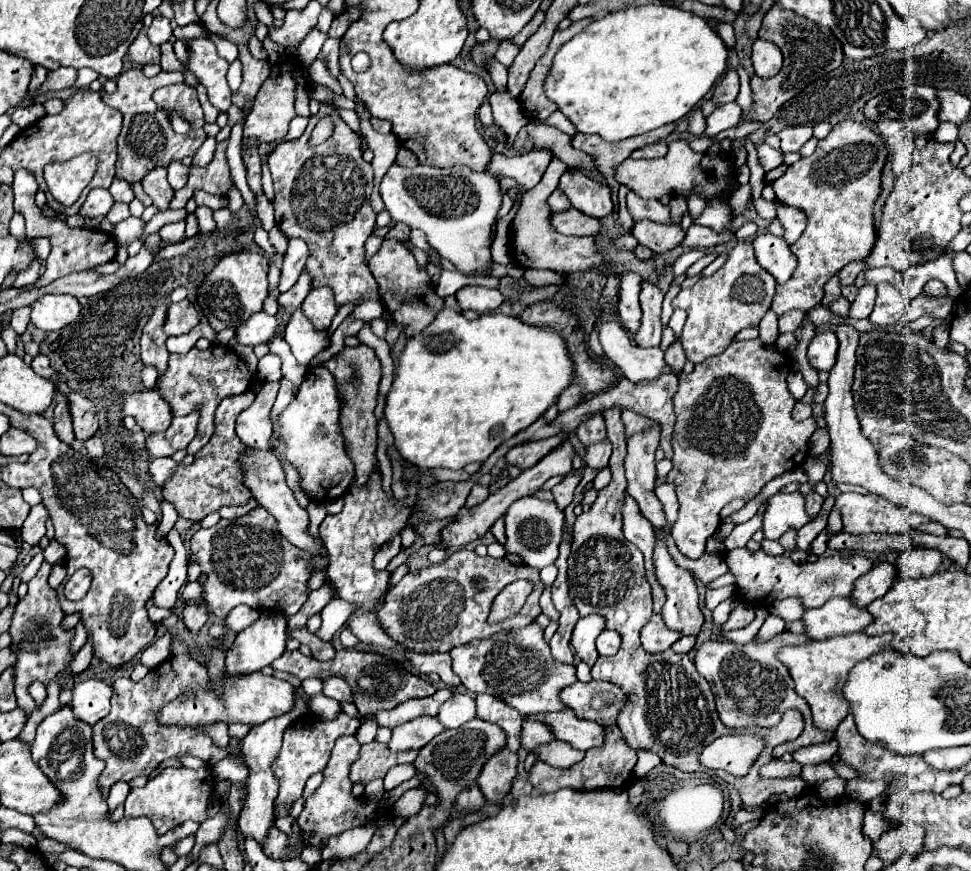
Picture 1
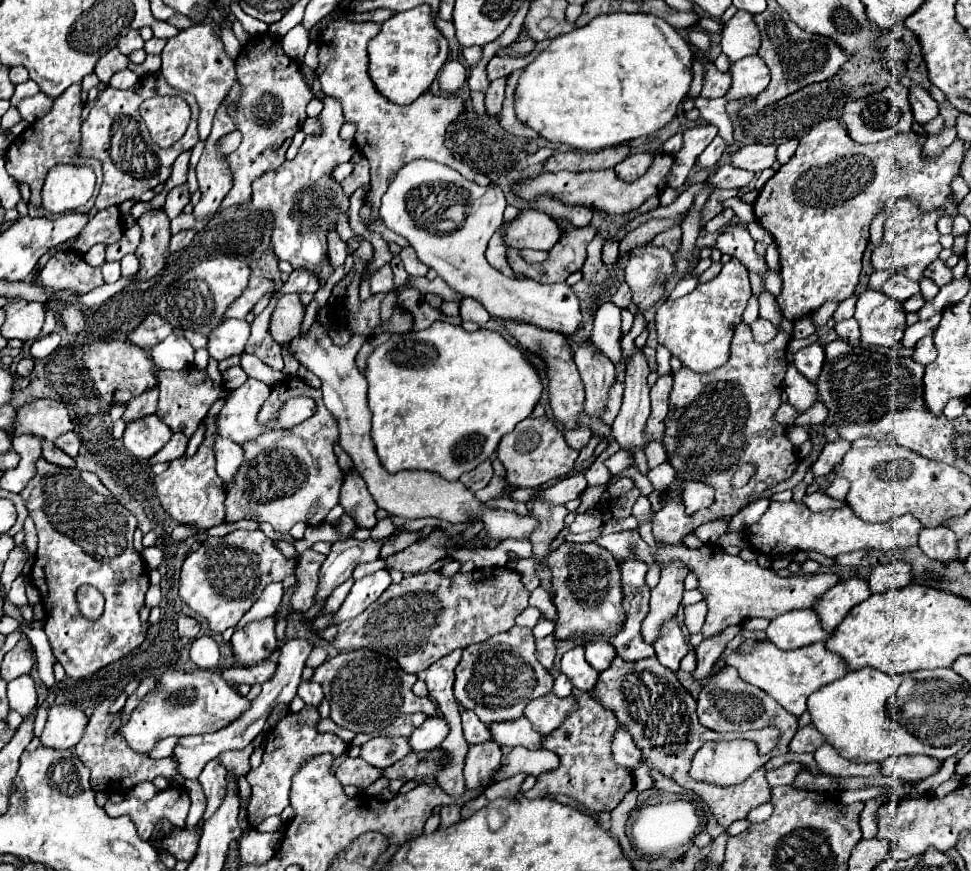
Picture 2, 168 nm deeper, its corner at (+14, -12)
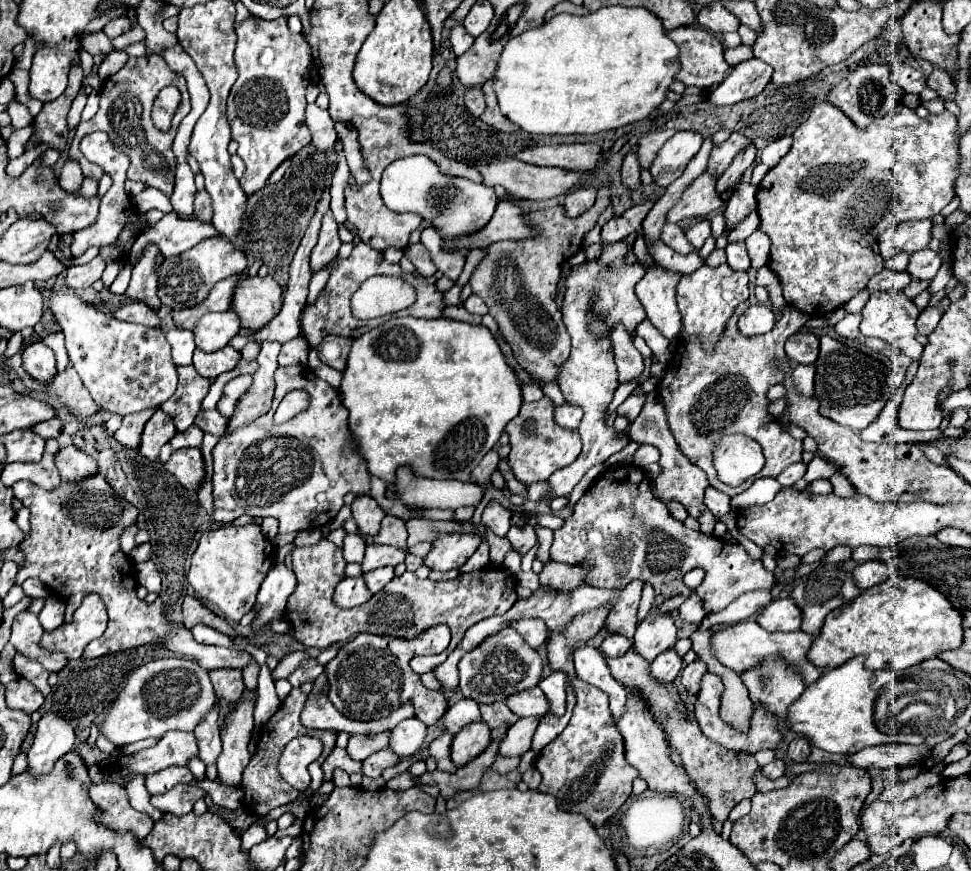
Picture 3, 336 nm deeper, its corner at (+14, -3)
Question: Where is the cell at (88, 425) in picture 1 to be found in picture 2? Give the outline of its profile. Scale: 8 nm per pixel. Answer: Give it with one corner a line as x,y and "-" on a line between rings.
35,400
17,410
15,434
33,434
45,440
55,442
57,436
63,436
73,430
71,416
67,408
57,400

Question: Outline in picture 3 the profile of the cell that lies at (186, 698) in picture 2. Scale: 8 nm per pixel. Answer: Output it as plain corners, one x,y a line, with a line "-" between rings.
185,657
149,661
133,671
129,683
107,709
101,733
115,745
123,747
147,737
161,739
165,731
193,731
195,725
219,703
205,669

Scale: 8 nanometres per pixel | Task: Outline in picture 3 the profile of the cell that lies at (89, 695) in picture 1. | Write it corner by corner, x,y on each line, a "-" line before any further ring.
45,715
37,723
35,741
27,751
27,771
33,777
53,771
57,759
69,753
75,743
75,731
69,721
59,715

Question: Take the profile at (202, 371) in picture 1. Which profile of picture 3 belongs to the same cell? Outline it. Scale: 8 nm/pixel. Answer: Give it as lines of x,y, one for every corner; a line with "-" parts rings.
193,365
177,367
177,373
179,373
177,391
167,403
161,405
161,409
173,417
177,431
185,431
193,425
193,419
199,413
201,401
209,393
211,381
201,377

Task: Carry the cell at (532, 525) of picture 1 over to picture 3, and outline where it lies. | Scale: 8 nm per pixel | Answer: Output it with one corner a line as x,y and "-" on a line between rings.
407,467
397,471
397,483
393,487
405,505
417,505
425,509
459,509
477,505
483,499
479,485
415,477

